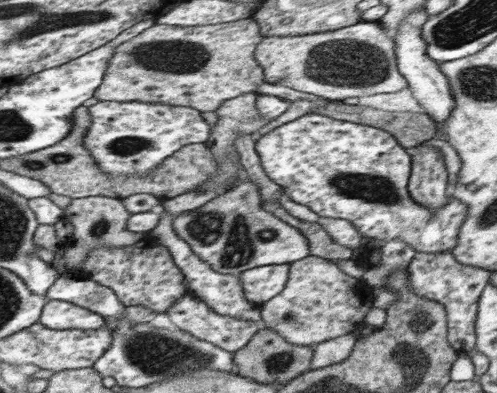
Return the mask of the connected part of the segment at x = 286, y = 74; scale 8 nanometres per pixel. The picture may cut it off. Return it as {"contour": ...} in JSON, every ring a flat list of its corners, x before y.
{"contour":[[358,22,329,32,295,36,263,36,255,58,263,66,268,83,312,93,326,100,394,93,407,87,398,68,394,39,376,22]]}

